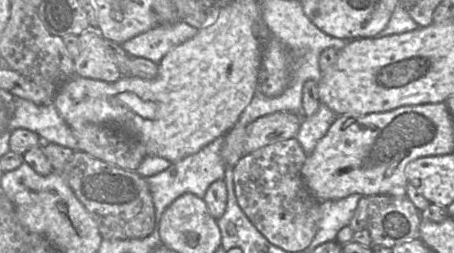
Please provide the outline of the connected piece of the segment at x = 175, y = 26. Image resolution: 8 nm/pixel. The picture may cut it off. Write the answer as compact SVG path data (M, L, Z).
M177 20L160 24L121 44L132 57L141 57L158 64L174 47L193 38L199 29Z

